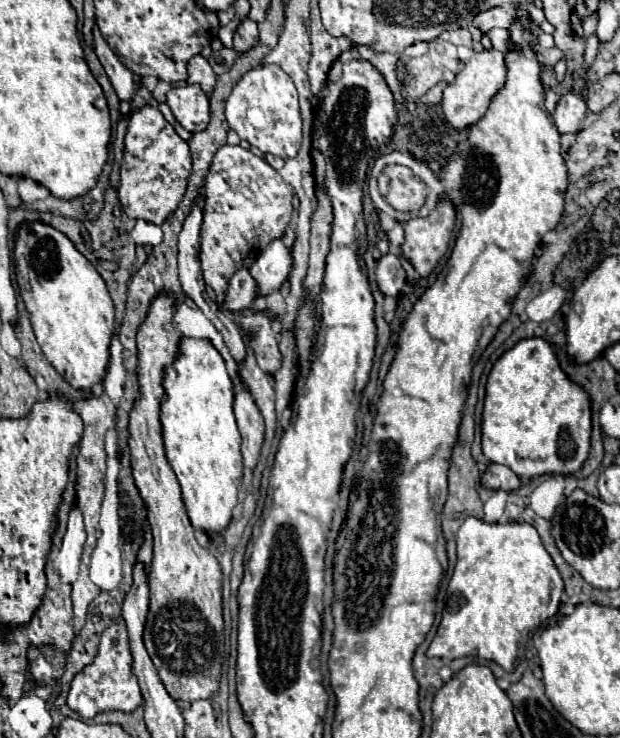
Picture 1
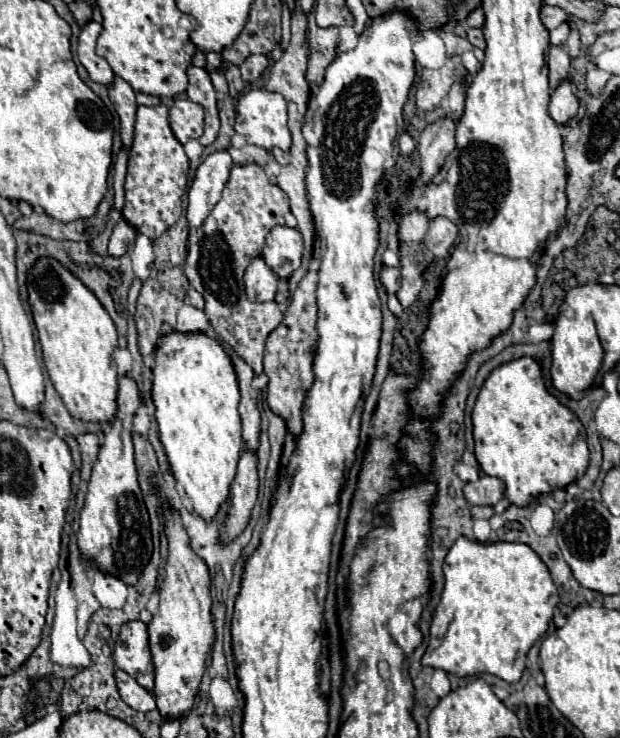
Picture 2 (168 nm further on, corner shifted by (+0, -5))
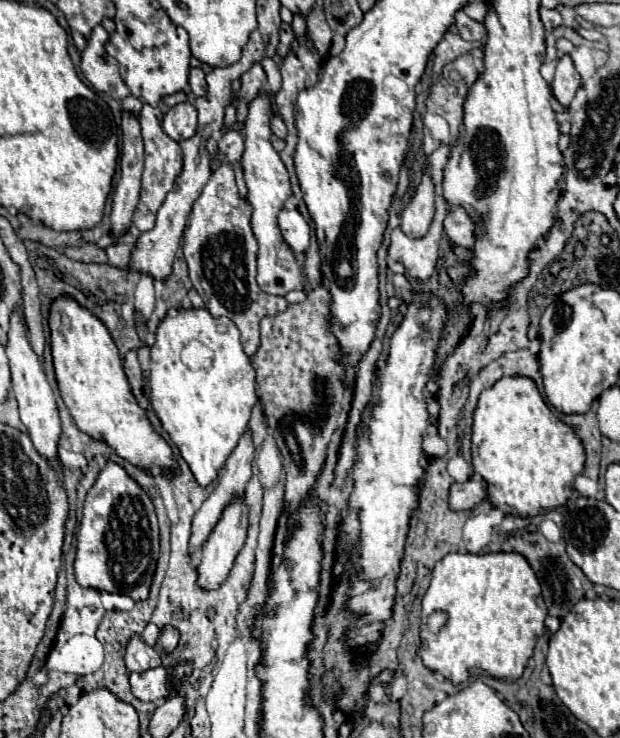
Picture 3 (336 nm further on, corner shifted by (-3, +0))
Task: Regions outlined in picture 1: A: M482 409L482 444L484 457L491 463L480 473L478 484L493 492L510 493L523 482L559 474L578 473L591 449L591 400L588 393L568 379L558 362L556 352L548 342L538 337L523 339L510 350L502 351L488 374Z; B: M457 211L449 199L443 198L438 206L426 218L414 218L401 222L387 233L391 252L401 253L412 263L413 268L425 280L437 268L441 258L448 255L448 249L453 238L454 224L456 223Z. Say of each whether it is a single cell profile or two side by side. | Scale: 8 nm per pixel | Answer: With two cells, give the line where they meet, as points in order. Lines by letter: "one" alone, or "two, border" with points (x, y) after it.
A: two, border (491, 464), (505, 464), (522, 482)
B: two, border (399, 223), (404, 231), (404, 239), (398, 247), (399, 250)

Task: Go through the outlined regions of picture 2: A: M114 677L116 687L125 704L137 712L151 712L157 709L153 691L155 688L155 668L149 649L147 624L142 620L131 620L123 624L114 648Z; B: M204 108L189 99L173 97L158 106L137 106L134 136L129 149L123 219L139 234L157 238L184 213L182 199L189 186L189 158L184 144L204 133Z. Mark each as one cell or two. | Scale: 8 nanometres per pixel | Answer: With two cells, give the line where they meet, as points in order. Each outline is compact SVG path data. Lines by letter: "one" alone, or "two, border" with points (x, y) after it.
A: two, border (115, 667), (119, 667), (131, 675), (152, 693)
B: two, border (168, 104), (169, 127), (175, 138), (182, 145)

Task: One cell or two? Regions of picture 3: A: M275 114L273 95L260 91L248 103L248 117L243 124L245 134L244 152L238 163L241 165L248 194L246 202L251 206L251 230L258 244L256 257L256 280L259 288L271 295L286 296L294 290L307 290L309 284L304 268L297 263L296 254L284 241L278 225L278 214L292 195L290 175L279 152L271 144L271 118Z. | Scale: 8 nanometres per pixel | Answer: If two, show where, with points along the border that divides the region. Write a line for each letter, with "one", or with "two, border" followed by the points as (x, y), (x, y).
A: one

